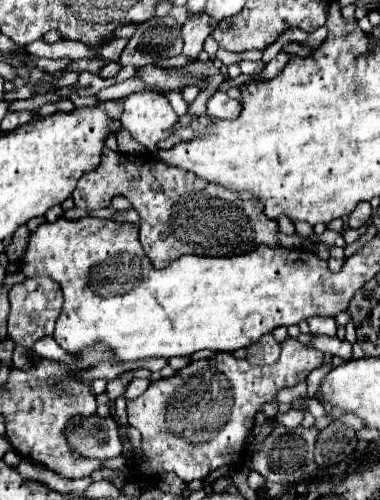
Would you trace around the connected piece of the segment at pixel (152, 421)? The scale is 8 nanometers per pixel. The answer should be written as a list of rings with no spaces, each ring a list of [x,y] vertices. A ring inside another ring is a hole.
[[[287,338],[285,342],[281,342],[281,356],[279,356],[279,360],[277,360],[275,364],[269,364],[269,366],[253,366],[253,364],[249,364],[247,358],[235,358],[233,354],[221,352],[221,354],[215,354],[215,356],[211,356],[211,358],[207,358],[207,360],[197,360],[197,362],[187,364],[183,370],[179,370],[179,372],[173,374],[171,378],[163,378],[163,380],[151,382],[149,388],[147,388],[139,398],[127,402],[127,418],[129,418],[129,422],[131,422],[131,424],[141,432],[141,436],[143,436],[143,440],[141,440],[141,462],[138,463],[135,469],[145,480],[151,480],[156,478],[156,476],[159,477],[160,474],[165,474],[165,472],[175,472],[183,482],[191,482],[191,480],[205,480],[205,476],[207,476],[209,472],[217,470],[217,468],[237,466],[239,460],[243,458],[243,454],[239,454],[239,452],[245,450],[247,434],[251,432],[251,428],[253,428],[253,418],[255,418],[255,414],[261,410],[261,406],[263,406],[265,402],[273,402],[277,390],[299,384],[301,380],[307,378],[311,370],[315,370],[315,368],[319,368],[319,366],[323,366],[323,352],[319,352],[319,350],[315,350],[315,348],[305,348],[297,338]]]

